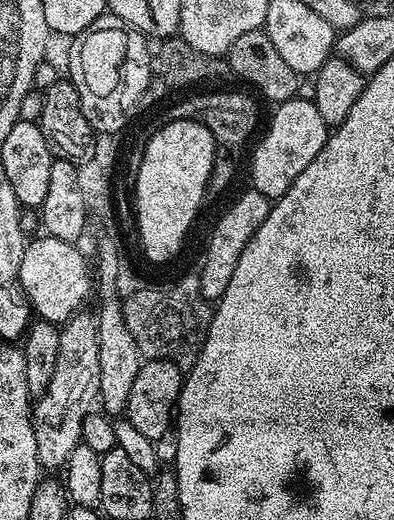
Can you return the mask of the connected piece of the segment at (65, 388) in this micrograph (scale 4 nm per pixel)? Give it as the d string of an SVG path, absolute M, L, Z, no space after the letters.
M82 311L60 326L59 359L51 374L51 383L47 383L47 391L36 398L31 409L35 451L42 470L60 470L64 467L67 455L71 455L71 451L81 444L83 419L98 400L100 367L97 316L96 312Z

